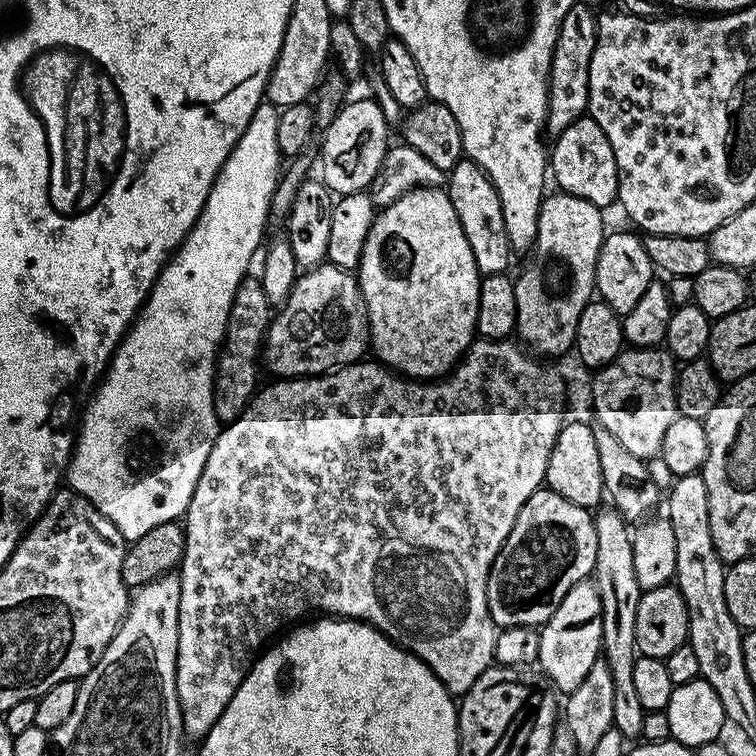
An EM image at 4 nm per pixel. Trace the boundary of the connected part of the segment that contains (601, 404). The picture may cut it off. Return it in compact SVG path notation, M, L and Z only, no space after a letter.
M629 347L621 351L616 359L604 365L595 373L596 381L592 384L592 408L596 411L595 423L599 427L610 430L630 454L634 454L642 461L649 461L652 457L659 457L662 438L666 438L666 430L670 422L674 422L678 415L676 411L676 373L677 361L671 352L663 347L634 348Z

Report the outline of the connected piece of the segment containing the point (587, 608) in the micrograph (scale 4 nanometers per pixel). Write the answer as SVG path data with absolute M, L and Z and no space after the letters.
M585 582L575 584L562 598L558 610L554 610L552 617L539 629L540 658L538 668L541 673L552 679L551 687L557 693L573 692L582 678L590 674L590 666L601 659L603 646L602 602L595 583Z

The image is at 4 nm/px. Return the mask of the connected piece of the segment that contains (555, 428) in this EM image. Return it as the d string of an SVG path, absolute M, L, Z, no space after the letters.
M477 339L451 372L443 378L427 382L405 378L379 362L346 364L319 376L280 378L272 382L276 384L269 388L261 387L244 413L217 431L214 446L206 458L206 466L202 466L202 478L198 478L198 486L194 486L188 511L182 517L184 559L180 561L178 569L180 633L176 651L176 689L184 734L189 741L203 741L214 722L222 718L222 710L226 710L230 698L234 698L234 690L242 686L261 649L277 634L304 618L299 616L307 612L361 620L371 628L377 628L383 636L389 636L395 644L426 662L442 686L446 686L446 690L456 698L463 697L470 686L478 682L481 674L493 667L498 629L490 618L486 602L490 566L506 542L522 506L544 484L550 450L554 450L560 427L566 422L566 416L560 413L560 404L556 401L564 396L563 378L548 365L551 363L537 358L519 343L512 343L511 339Z

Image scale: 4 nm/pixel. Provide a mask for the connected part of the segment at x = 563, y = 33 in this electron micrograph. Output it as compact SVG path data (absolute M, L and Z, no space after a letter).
M577 2L566 18L562 18L548 75L548 109L544 130L549 137L558 137L566 126L574 126L574 122L585 119L590 98L590 58L594 58L596 49L596 18L597 13L591 12L584 2Z

